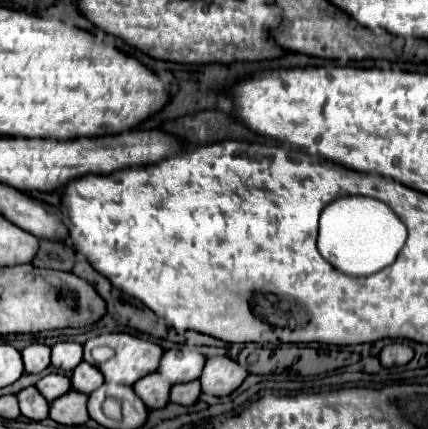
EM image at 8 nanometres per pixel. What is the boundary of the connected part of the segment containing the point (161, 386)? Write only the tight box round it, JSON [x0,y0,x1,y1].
[134,373,170,409]

